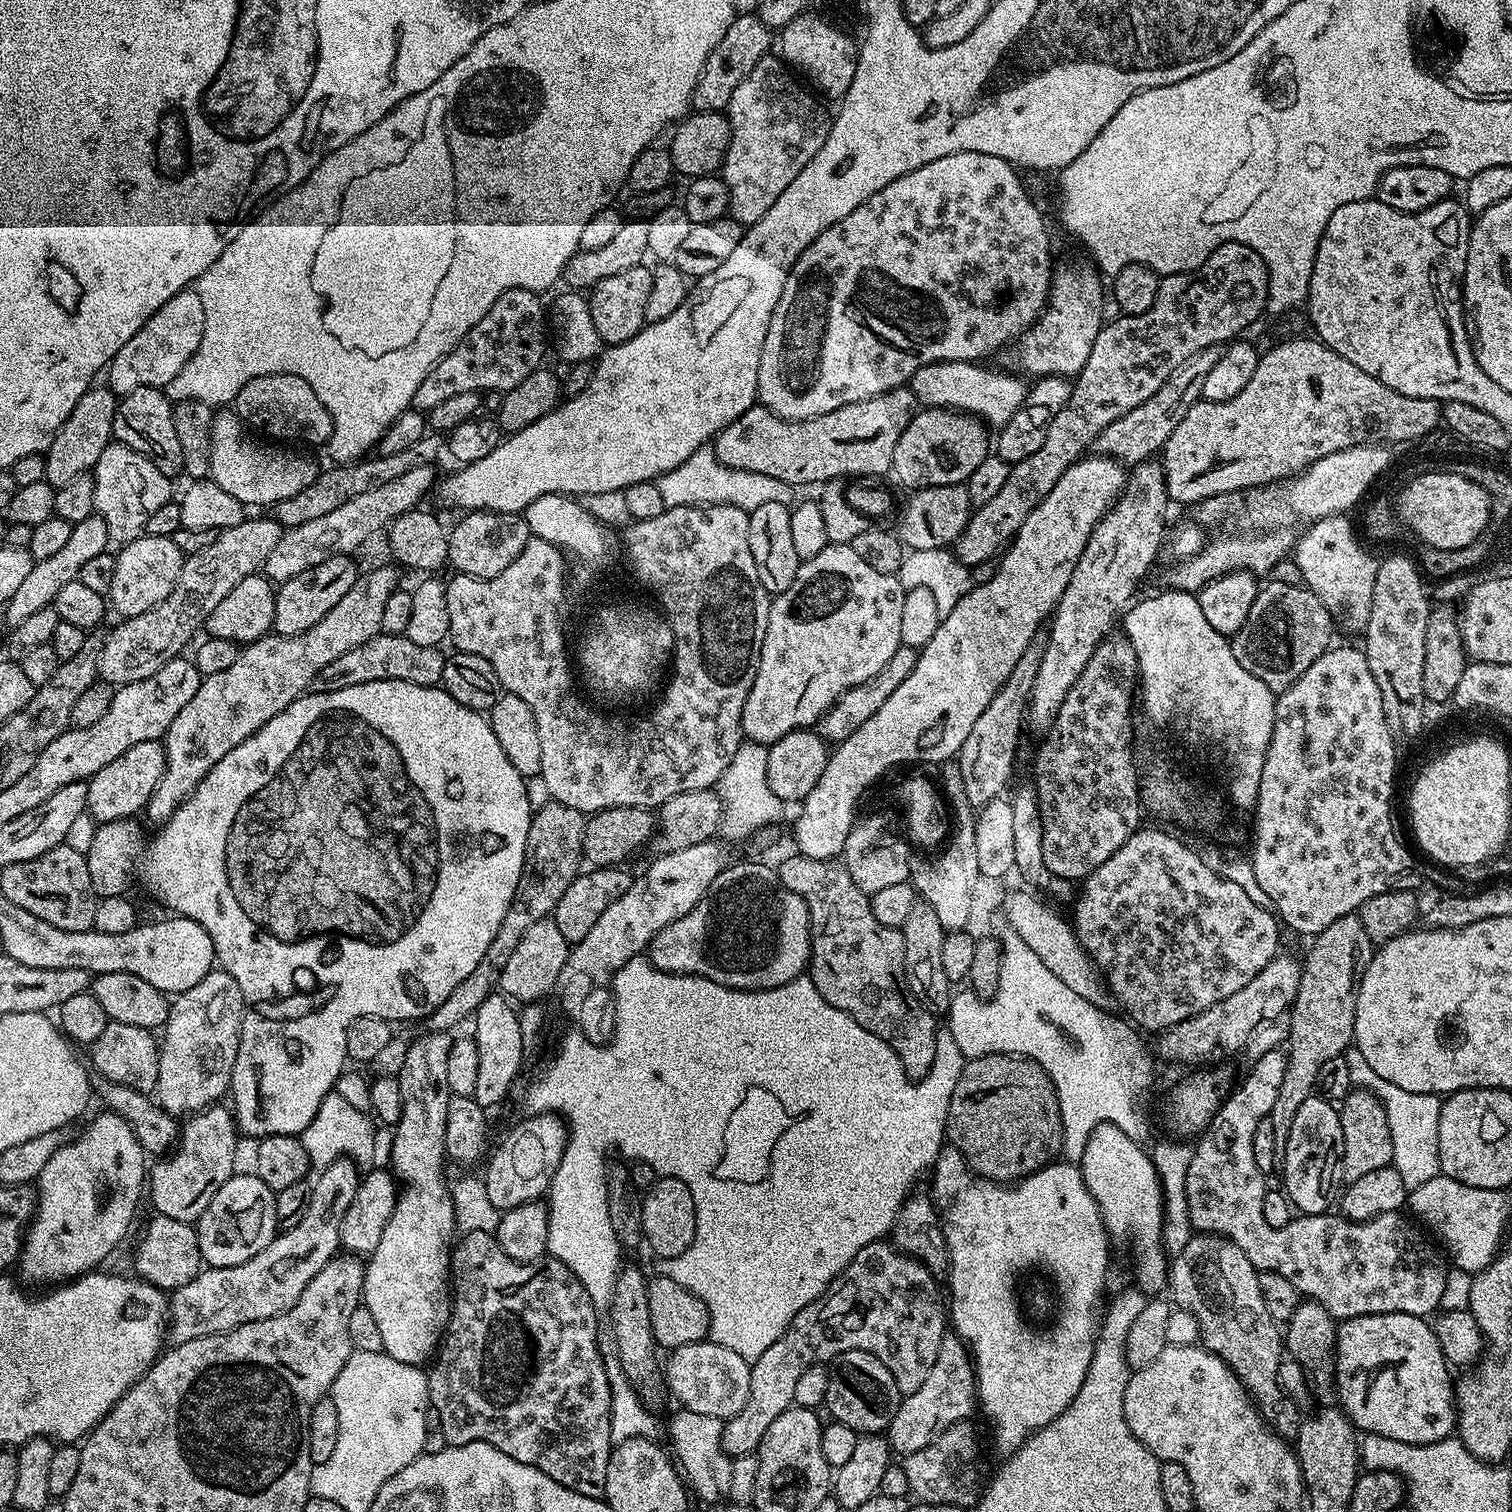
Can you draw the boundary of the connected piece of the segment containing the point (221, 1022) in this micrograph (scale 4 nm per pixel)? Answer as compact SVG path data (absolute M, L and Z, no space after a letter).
M223 970L210 971L196 986L171 1001L168 1021L162 1029L155 1099L165 1112L177 1118L203 1112L229 1095L234 1058L246 1005L238 982Z

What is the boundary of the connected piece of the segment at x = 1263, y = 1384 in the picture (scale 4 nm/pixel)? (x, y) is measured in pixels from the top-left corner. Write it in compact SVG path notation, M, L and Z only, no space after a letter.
M1194 1234L1179 1254L1171 1257L1166 1288L1169 1293L1172 1291L1171 1303L1177 1309L1185 1308L1196 1319L1199 1343L1222 1358L1240 1379L1265 1424L1277 1436L1292 1438L1300 1428L1302 1413L1280 1385L1282 1328L1278 1321L1270 1318L1270 1310L1266 1310L1266 1302L1262 1302L1259 1277L1250 1258L1242 1254L1233 1240L1225 1236Z

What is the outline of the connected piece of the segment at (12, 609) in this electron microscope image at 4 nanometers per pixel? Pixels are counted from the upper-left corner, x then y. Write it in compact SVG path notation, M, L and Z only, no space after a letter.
M98 515L86 518L82 522L72 525L70 539L66 546L58 550L58 554L50 554L50 558L38 560L33 563L30 575L22 582L22 587L14 593L3 609L4 620L9 629L17 628L30 614L36 614L38 610L49 607L55 601L58 590L66 586L66 582L74 582L78 579L82 566L90 562L90 558L98 558L98 554L109 551L110 541L104 520Z

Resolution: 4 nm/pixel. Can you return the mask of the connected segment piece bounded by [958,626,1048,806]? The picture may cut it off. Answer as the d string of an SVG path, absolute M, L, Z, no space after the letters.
M1041 626L1030 638L1026 650L1022 650L1022 658L1010 670L1010 678L990 698L990 706L982 710L982 718L974 722L966 742L962 742L958 753L960 777L964 783L964 793L973 806L990 802L1001 795L1012 776L1012 767L1016 764L1016 747L1020 744L1020 727L1026 724L1026 709L1032 695L1034 678L1038 674L1038 666L1042 666L1042 654L1046 654L1048 645L1048 628Z

